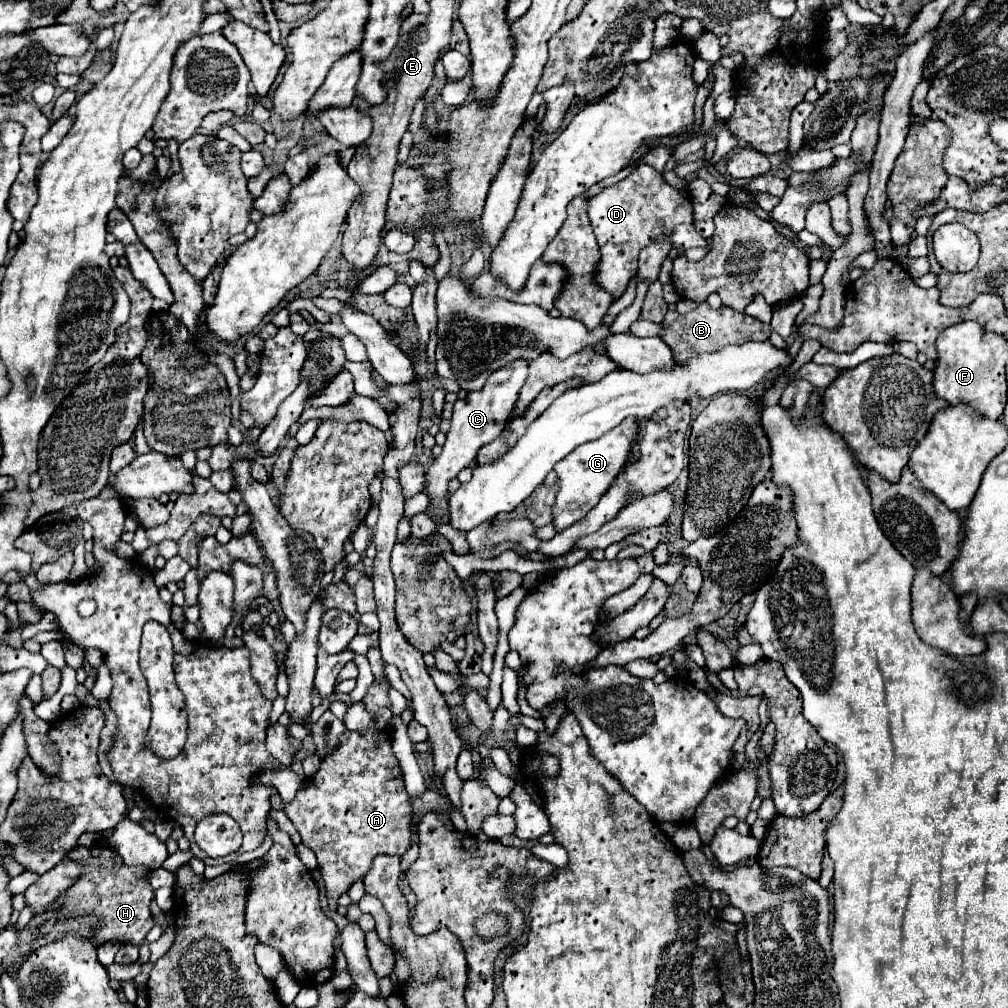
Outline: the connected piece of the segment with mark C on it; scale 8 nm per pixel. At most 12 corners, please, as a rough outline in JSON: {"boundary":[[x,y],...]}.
{"boundary":[[528,360],[494,370],[454,402],[442,454],[426,470],[436,524],[448,482],[502,434]]}

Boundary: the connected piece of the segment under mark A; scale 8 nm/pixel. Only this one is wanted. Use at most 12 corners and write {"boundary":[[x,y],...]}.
{"boundary":[[388,678],[284,804],[314,850],[328,908],[374,856],[410,848],[412,806],[392,738]]}

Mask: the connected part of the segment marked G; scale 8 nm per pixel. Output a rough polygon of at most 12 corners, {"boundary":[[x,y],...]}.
{"boundary":[[626,418],[554,466],[562,532],[628,464],[640,420]]}

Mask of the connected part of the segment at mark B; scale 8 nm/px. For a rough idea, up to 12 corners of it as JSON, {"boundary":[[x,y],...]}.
{"boundary":[[702,302],[668,310],[660,338],[676,362],[768,340],[770,324]]}

